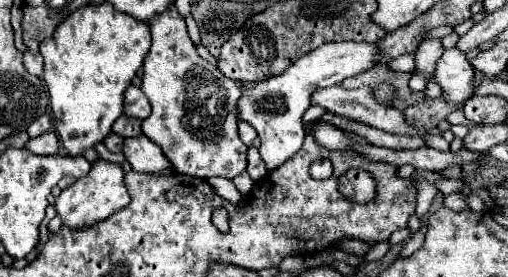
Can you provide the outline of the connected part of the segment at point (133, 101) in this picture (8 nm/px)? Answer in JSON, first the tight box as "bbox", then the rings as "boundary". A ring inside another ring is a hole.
{"bbox":[125,87,151,119],"boundary":[[[127,87],[125,91],[125,115],[137,117],[137,119],[147,119],[151,113],[151,103],[145,97],[145,93],[139,87]]]}

